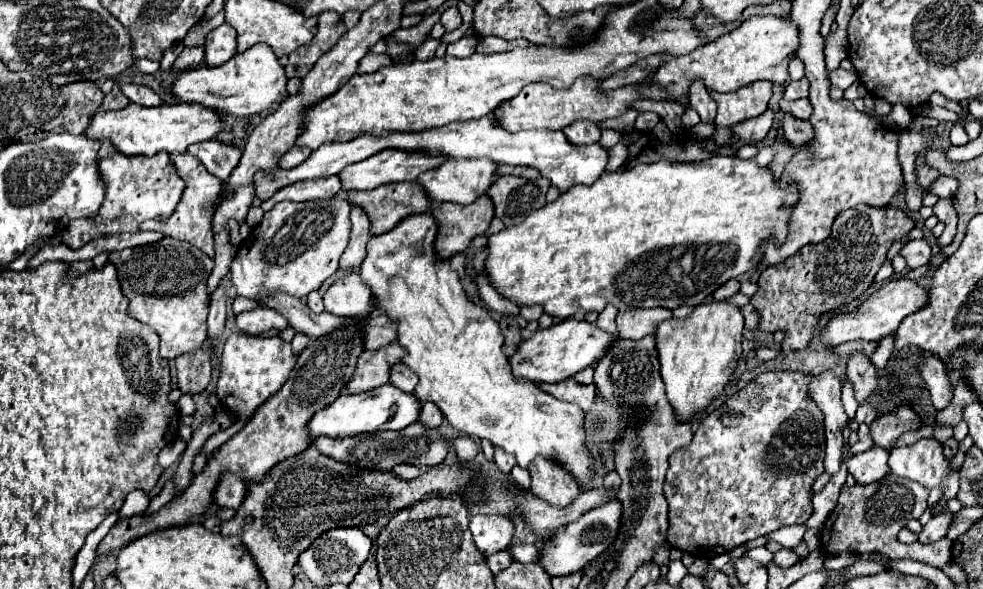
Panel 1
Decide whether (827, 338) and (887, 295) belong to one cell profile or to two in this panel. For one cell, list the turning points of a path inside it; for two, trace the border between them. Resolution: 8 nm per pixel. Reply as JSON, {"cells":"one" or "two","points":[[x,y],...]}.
{"cells":"one","points":[[865,327]]}

